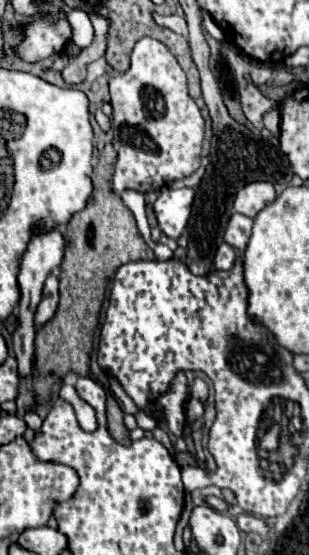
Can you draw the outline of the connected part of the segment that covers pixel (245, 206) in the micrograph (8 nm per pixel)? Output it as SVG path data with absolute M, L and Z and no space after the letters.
M252 182L252 184L244 186L236 194L234 208L236 208L236 212L240 212L244 216L254 218L274 198L276 198L276 190L274 190L272 184L268 184L268 182Z

